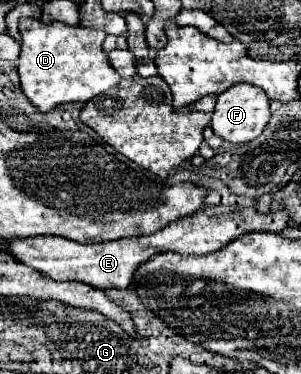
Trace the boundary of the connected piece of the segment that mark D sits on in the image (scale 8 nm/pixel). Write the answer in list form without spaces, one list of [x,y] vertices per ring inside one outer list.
[[[22,17],[20,35],[20,87],[40,111],[50,111],[64,103],[86,103],[94,95],[118,85],[120,81],[120,75],[108,61],[108,53],[102,49],[106,33],[98,33],[96,29],[86,29],[80,25],[70,27],[64,23],[44,23],[40,19]]]

